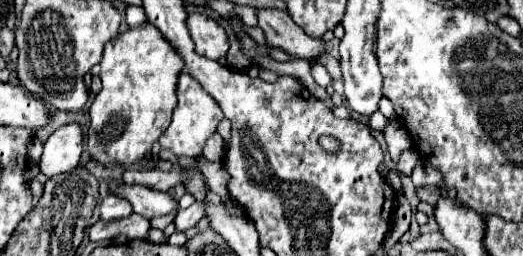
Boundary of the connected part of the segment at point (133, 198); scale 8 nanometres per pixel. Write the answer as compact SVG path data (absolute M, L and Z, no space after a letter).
M120 185L114 187L114 191L132 203L134 213L140 213L146 219L178 213L178 201L168 193L160 193L144 185Z

